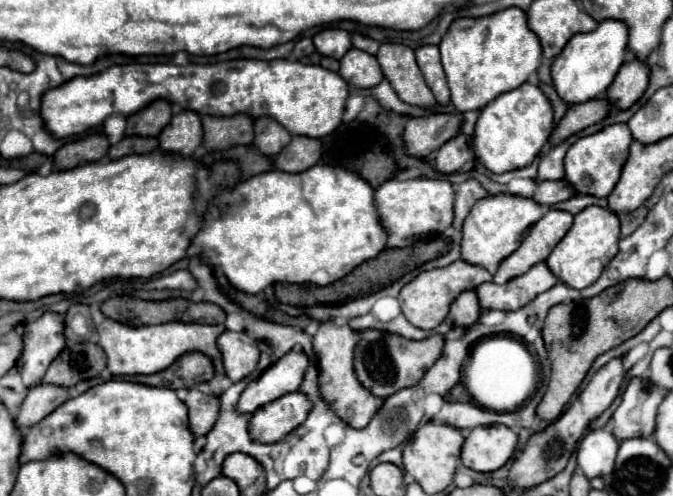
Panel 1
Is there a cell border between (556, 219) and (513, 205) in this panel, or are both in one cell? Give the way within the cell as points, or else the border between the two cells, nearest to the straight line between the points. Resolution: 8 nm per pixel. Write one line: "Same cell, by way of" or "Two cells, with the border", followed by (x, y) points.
Two cells, with the border (493, 275), (498, 271), (504, 258), (510, 256), (512, 252), (515, 252), (520, 247), (528, 230), (546, 214), (548, 208)

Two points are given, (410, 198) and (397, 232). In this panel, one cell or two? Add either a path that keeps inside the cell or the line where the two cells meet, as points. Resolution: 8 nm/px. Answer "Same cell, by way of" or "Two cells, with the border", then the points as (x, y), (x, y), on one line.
Same cell, by way of (407, 216)

